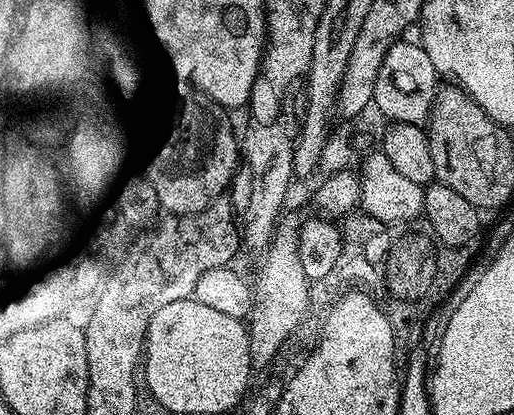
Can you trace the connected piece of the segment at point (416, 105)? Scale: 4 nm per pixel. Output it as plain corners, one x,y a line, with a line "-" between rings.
408,39
396,40
385,55
385,63
381,63
379,87
375,91
374,108
380,109
392,122
401,125
423,125
431,115
437,94
437,74
433,67
433,59
425,52
422,44
415,45

